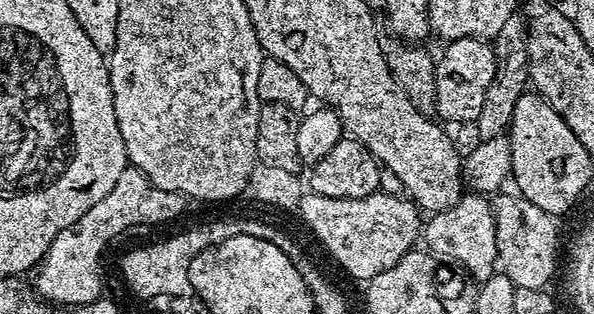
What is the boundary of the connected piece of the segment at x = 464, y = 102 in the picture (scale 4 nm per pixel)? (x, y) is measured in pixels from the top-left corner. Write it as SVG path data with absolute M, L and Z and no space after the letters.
M471 36L449 41L443 48L435 66L437 115L450 126L475 123L484 107L486 88L496 74L494 49L487 41Z

